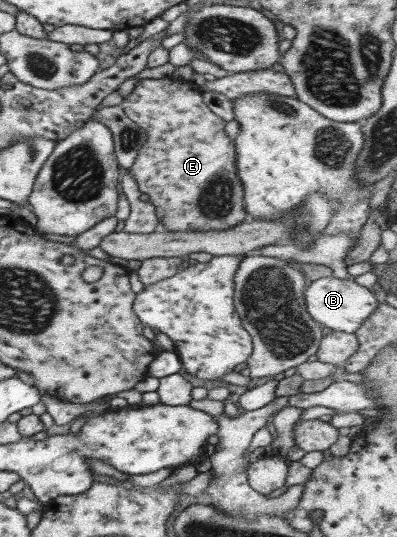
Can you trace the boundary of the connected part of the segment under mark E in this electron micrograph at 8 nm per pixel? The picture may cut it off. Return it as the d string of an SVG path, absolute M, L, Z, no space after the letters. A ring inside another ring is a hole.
M165 77L160 79L144 78L138 80L134 85L129 95L120 101L120 108L123 113L131 120L135 125L138 125L143 132L145 132L145 143L142 143L141 149L137 152L134 162L126 169L128 174L135 180L137 189L140 193L144 193L148 197L148 202L155 208L155 214L157 215L158 224L163 226L166 232L207 232L207 231L221 231L227 230L229 227L235 227L237 224L243 222L245 217L244 201L243 201L243 188L236 172L236 151L234 143L227 137L223 126L225 121L213 114L203 104L201 100L201 90L194 85L193 82L174 79L173 77Z

